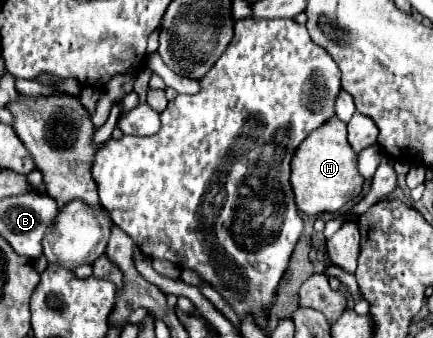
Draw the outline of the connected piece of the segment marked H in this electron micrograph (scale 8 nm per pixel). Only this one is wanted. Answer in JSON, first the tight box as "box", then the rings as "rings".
{"box":[290,116,364,214],"rings":[[[332,116],[326,124],[322,124],[304,138],[300,148],[296,148],[292,156],[290,168],[290,184],[296,196],[296,206],[304,214],[334,214],[362,192],[364,178],[356,170],[356,152],[348,144],[346,124],[336,116]]]}

